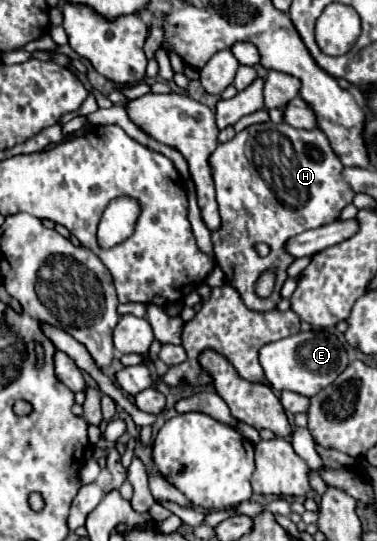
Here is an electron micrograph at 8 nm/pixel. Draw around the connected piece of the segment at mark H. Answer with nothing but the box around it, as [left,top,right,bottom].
[211,121,355,311]

